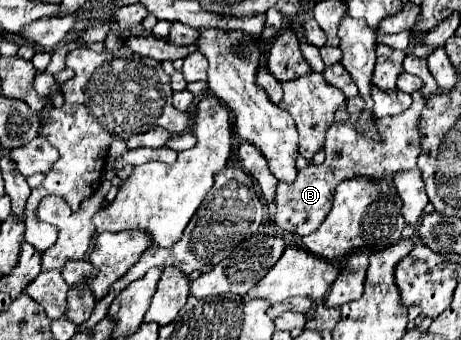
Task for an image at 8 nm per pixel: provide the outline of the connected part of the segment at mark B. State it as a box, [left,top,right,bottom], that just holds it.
[276,90,426,236]

